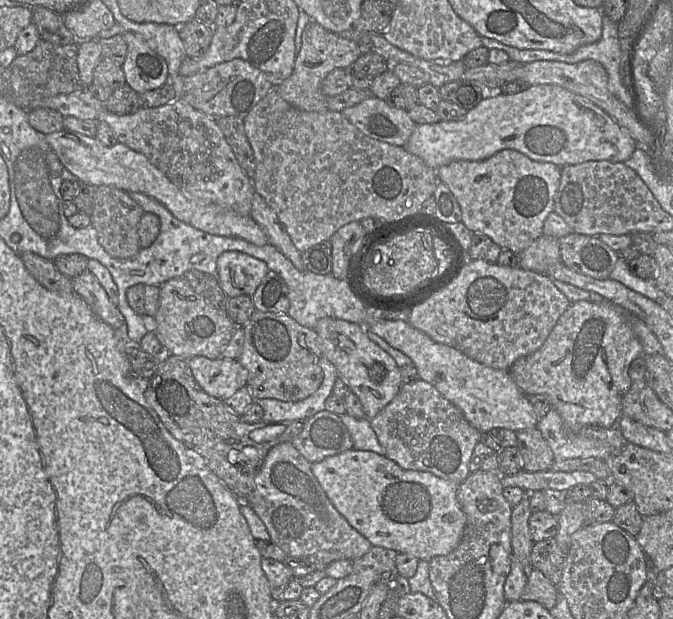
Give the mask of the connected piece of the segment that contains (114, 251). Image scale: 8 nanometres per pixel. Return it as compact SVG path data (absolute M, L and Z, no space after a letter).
M99 186L94 194L94 206L91 213L91 224L97 231L100 245L112 257L128 259L135 256L141 246L137 233L143 208L135 202L129 193L113 186Z

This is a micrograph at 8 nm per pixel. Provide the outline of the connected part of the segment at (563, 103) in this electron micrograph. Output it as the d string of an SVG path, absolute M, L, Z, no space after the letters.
M538 84L530 85L519 93L482 99L461 120L417 124L404 148L434 170L457 160L485 160L504 149L514 149L534 161L551 162L563 167L599 160L624 162L637 148L637 142L609 114L585 97L558 85Z

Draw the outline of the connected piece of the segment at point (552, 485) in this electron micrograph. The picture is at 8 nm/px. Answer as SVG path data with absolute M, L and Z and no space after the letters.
M521 470L515 475L501 476L501 484L504 488L520 487L527 493L548 489L567 491L576 485L590 485L597 480L598 478L594 474L586 471L527 472Z

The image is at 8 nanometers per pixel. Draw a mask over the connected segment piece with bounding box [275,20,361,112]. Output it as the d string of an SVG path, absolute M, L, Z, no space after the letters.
M311 20L302 33L302 45L292 74L275 89L281 98L295 108L311 112L327 111L327 96L321 91L323 79L335 69L351 69L360 55L354 37L333 33Z

